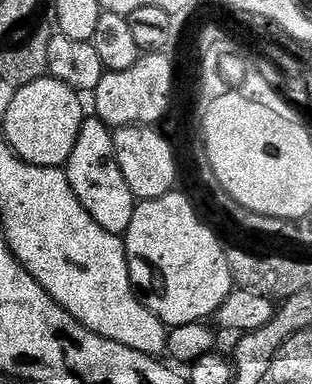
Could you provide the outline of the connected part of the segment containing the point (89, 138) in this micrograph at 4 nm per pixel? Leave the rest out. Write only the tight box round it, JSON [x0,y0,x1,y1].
[65,116,137,235]

